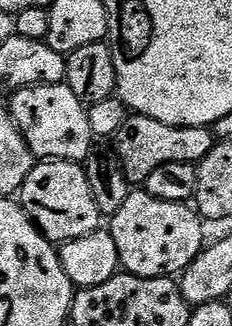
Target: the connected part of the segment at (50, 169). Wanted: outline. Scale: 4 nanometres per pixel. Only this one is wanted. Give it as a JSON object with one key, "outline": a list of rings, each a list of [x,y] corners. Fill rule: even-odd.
{"outline":[[[62,159],[38,162],[31,169],[27,181],[23,181],[19,202],[41,234],[54,245],[89,235],[102,226],[103,216],[99,205],[95,205],[91,181],[87,181],[85,168],[79,163],[68,163]]]}

